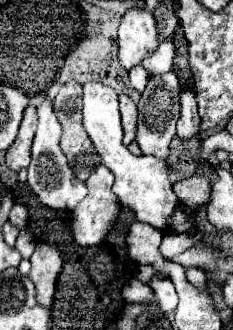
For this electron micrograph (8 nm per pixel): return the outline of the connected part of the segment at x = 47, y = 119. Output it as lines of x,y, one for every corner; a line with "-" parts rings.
39,99
37,101
37,113
39,113
39,123
37,123
37,133
33,141
33,153
31,153
31,165
29,165
29,187
35,191
39,201
51,209
73,209
85,195
87,187
83,181
79,181
71,167
67,165
67,159
63,151
59,149
59,137
61,137
61,125
53,113
51,101
49,99

